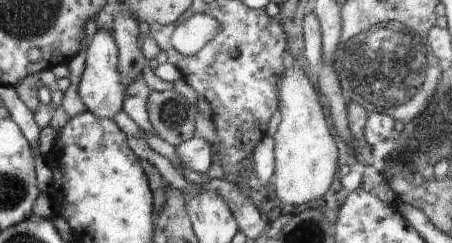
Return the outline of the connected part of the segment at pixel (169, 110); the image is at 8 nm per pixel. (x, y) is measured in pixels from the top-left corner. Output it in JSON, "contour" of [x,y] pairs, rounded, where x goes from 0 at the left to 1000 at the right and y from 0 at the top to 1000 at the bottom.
{"contour":[[[385,366],[372,379],[332,370],[323,444],[341,547],[387,609],[436,551],[431,486],[440,449]]]}

